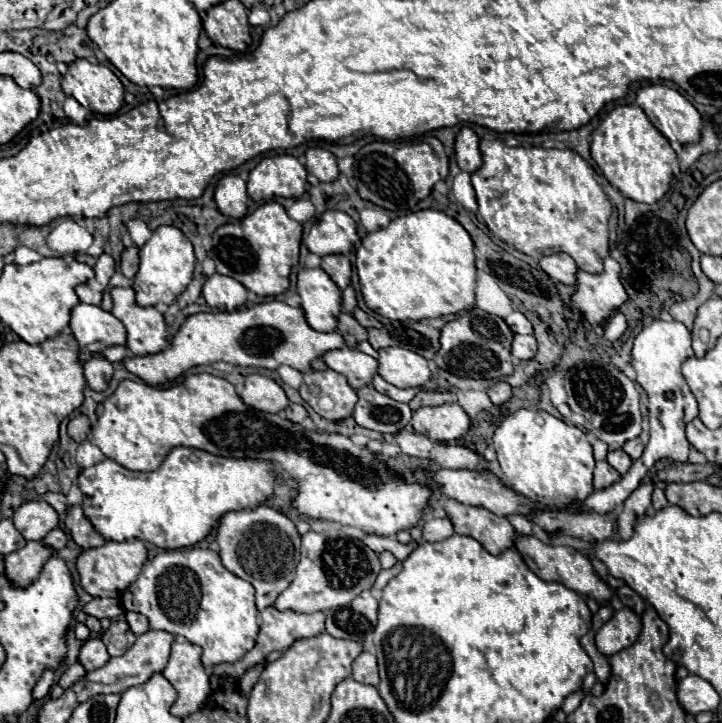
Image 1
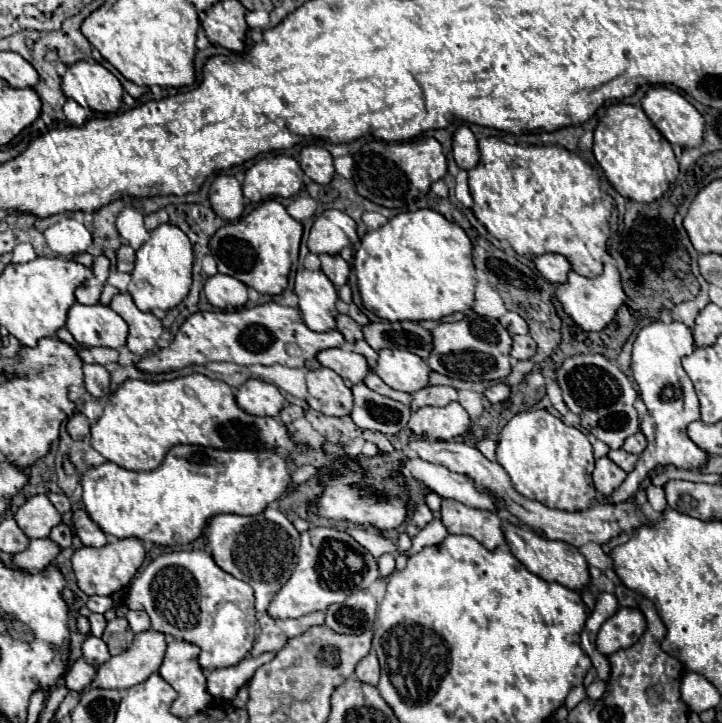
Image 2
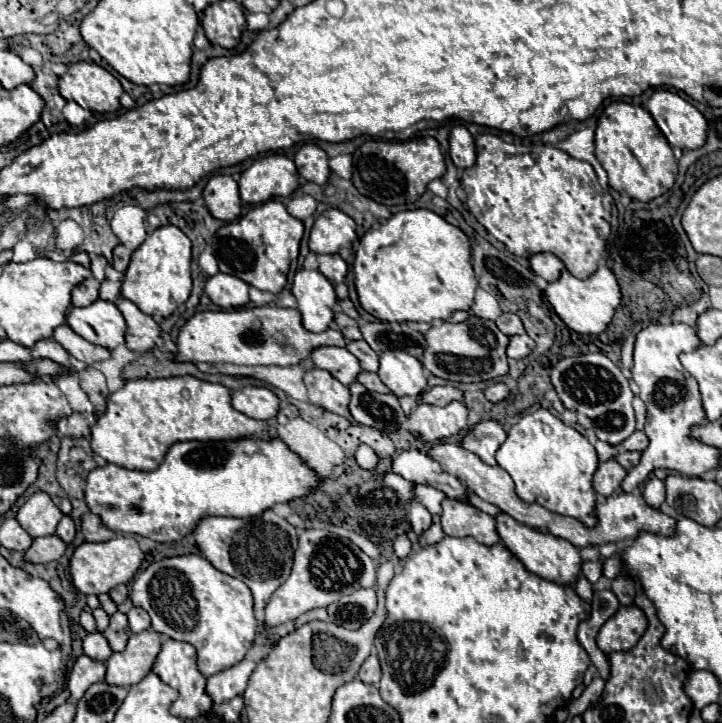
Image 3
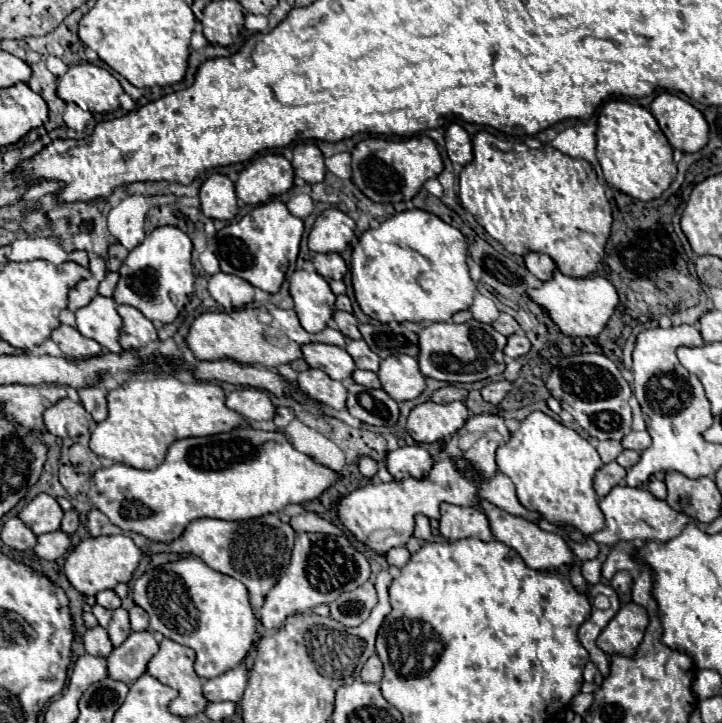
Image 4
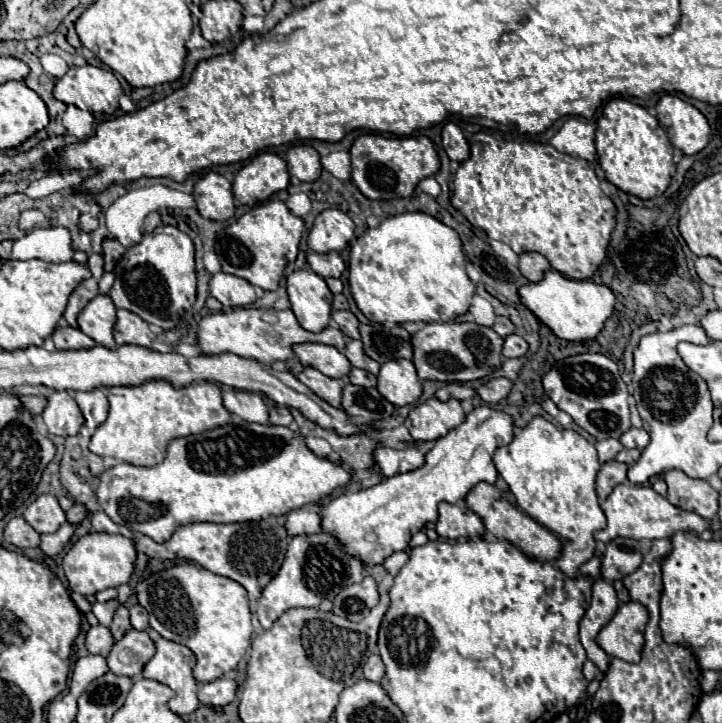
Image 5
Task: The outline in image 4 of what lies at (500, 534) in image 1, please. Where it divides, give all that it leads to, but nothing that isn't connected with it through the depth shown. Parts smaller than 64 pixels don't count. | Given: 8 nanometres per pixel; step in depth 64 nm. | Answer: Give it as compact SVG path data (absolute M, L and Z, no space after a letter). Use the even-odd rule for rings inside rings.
M440 504L440 534L448 540L462 540L462 538L478 538L478 540L492 540L492 532L488 526L486 516L478 508L470 506L454 506L454 504Z

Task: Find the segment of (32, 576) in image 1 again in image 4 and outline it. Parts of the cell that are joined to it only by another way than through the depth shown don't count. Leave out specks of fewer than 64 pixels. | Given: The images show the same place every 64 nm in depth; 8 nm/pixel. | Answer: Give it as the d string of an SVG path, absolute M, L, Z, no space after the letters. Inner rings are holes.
M62 530L38 536L38 544L36 544L36 554L44 560L58 560L64 556L64 552L70 546L70 536Z

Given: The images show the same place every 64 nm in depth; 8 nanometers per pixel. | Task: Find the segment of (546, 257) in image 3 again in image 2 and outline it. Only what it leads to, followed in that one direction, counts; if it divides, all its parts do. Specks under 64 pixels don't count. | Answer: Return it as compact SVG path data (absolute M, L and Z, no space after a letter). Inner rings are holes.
M542 254L534 258L536 270L550 282L566 282L566 274L570 270L570 264L560 254Z

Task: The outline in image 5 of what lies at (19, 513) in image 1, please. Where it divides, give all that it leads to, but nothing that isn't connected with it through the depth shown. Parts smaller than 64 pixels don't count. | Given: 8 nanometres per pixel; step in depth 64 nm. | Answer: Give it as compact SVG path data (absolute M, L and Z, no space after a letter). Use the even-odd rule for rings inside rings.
M40 494L26 510L24 520L38 532L38 534L50 534L60 528L60 524L66 520L66 514L62 506L58 504L58 498L52 494Z

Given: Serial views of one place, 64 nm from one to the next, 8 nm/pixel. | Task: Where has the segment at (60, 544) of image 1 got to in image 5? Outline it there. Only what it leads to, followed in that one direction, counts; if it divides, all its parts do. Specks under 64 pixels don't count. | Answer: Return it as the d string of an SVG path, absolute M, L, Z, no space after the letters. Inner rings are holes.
M74 504L68 512L66 512L66 518L68 518L68 522L72 522L72 524L78 524L82 518L86 518L86 514L90 514L90 510L84 506L84 504Z

